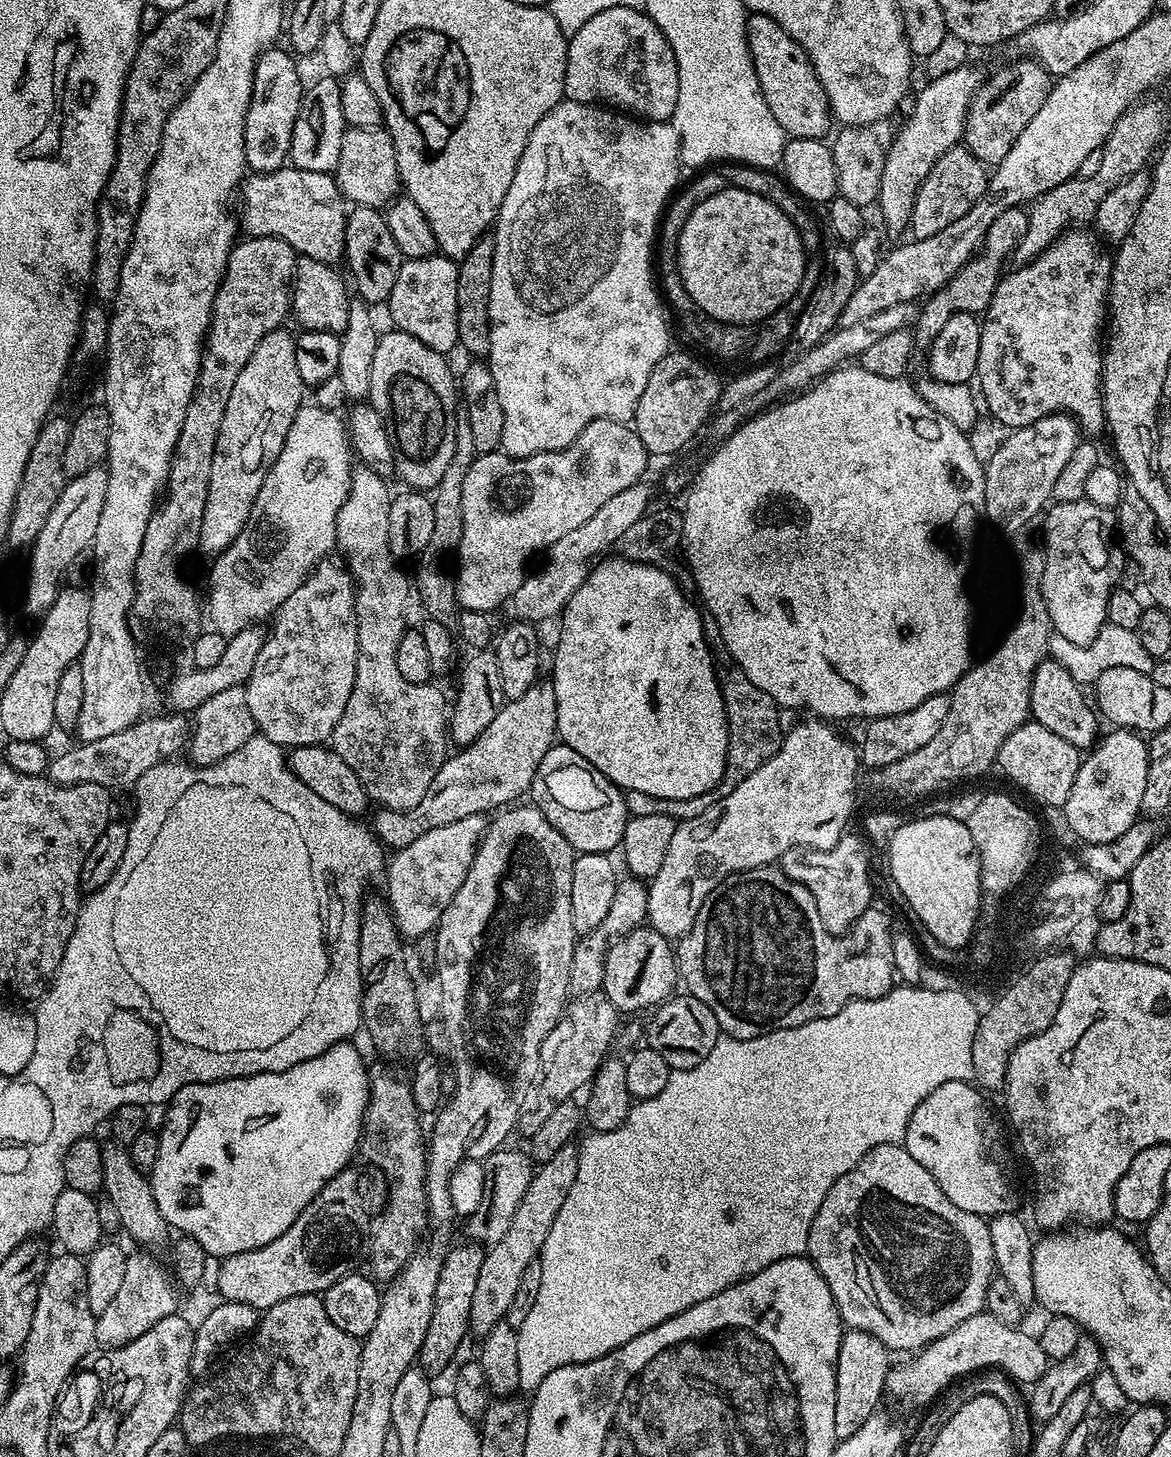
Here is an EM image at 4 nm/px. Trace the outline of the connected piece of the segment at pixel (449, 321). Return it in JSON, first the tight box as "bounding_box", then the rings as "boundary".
{"bounding_box":[386,254,458,354],"boundary":[[[443,254],[423,256],[417,260],[405,259],[398,270],[398,278],[394,281],[394,290],[390,290],[390,298],[386,302],[386,309],[396,323],[393,325],[399,331],[418,338],[418,342],[426,342],[430,350],[445,354],[457,351],[458,274],[457,261],[449,260]]]}

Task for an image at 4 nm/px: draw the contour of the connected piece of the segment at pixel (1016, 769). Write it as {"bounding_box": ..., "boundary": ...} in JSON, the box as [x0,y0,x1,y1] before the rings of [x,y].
{"bounding_box":[996,722,1081,810],"boundary":[[[1035,722],[1018,726],[1006,738],[996,755],[998,768],[1001,768],[1026,795],[1033,796],[1038,803],[1049,804],[1056,810],[1063,809],[1067,802],[1081,761],[1081,749],[1070,746],[1066,738],[1058,738],[1058,734],[1053,734],[1046,730],[1046,726]]]}

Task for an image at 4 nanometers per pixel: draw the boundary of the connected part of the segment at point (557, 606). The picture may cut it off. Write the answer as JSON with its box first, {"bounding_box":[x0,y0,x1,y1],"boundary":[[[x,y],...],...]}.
{"bounding_box":[506,482,649,626],"boundary":[[[641,482],[622,490],[622,494],[614,494],[614,498],[608,499],[603,506],[598,506],[598,511],[586,522],[582,522],[582,526],[570,530],[570,534],[558,538],[558,542],[549,546],[543,557],[544,565],[537,572],[529,571],[525,575],[522,586],[514,590],[511,600],[506,605],[506,612],[512,615],[513,621],[536,626],[539,625],[539,620],[555,621],[559,617],[570,602],[574,590],[578,590],[578,586],[586,582],[593,561],[611,553],[615,549],[618,537],[649,511],[646,484]]]}

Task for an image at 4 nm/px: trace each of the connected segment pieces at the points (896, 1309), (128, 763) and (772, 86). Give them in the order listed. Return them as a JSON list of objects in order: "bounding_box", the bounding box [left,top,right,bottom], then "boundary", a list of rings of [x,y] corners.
[{"bounding_box":[806,1143,994,1354],"boundary":[[[903,1143],[874,1146],[874,1150],[866,1153],[862,1162],[854,1166],[854,1170],[842,1174],[842,1178],[838,1178],[838,1182],[834,1182],[834,1186],[826,1190],[826,1198],[822,1198],[822,1206],[818,1206],[818,1214],[814,1214],[814,1222],[810,1226],[806,1255],[820,1271],[822,1278],[826,1278],[826,1286],[830,1286],[830,1294],[834,1298],[841,1321],[853,1332],[872,1334],[892,1354],[912,1354],[923,1350],[927,1344],[933,1344],[938,1338],[942,1338],[942,1334],[950,1334],[950,1330],[966,1322],[966,1318],[974,1318],[974,1314],[985,1311],[986,1294],[994,1275],[994,1250],[990,1246],[988,1220],[978,1214],[970,1214],[970,1210],[954,1206],[954,1202],[950,1202],[950,1198],[942,1194],[942,1186],[938,1186],[934,1174],[930,1174],[926,1166],[914,1162]]]},{"bounding_box":[47,714,190,790],"boundary":[[[167,714],[168,716],[148,716],[126,726],[126,730],[118,730],[118,734],[109,734],[106,738],[98,738],[94,742],[77,743],[77,748],[68,748],[61,756],[51,757],[47,777],[55,784],[97,784],[109,790],[116,788],[131,789],[150,770],[150,766],[161,763],[165,758],[175,757],[175,752],[183,753],[190,740],[190,720],[184,714]]]},{"bounding_box":[748,12,834,140],"boundary":[[[761,12],[751,13],[748,17],[748,45],[766,106],[770,106],[770,114],[774,114],[784,133],[792,138],[818,140],[827,137],[828,127],[833,127],[834,117],[828,109],[822,82],[818,82],[818,74],[814,74],[806,50],[802,50],[802,46],[794,42],[794,38],[790,38],[790,34],[786,34],[786,30],[774,22],[774,18]]]}]

